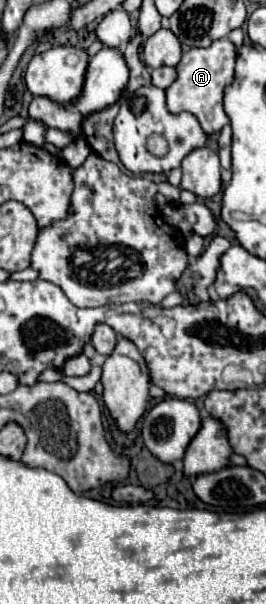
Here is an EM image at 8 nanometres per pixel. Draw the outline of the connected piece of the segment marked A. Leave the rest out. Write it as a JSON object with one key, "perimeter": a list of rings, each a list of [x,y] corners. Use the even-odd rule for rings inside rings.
{"perimeter":[[[228,38],[214,40],[208,48],[190,48],[182,54],[182,60],[176,66],[176,80],[166,90],[168,98],[168,110],[172,114],[178,112],[192,112],[198,122],[202,124],[202,130],[206,134],[218,132],[226,120],[224,112],[224,90],[234,82],[234,62],[236,62],[236,46]]]}

